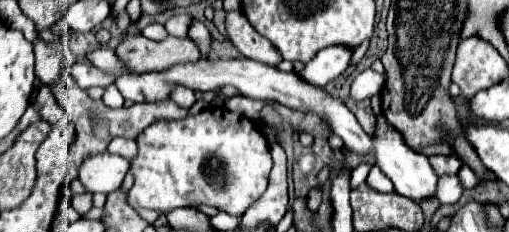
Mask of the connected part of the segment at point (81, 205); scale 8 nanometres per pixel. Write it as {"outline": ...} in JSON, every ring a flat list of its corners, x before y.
{"outline":[[89,192,72,196,71,204,80,216,84,216,93,207,92,197]]}

